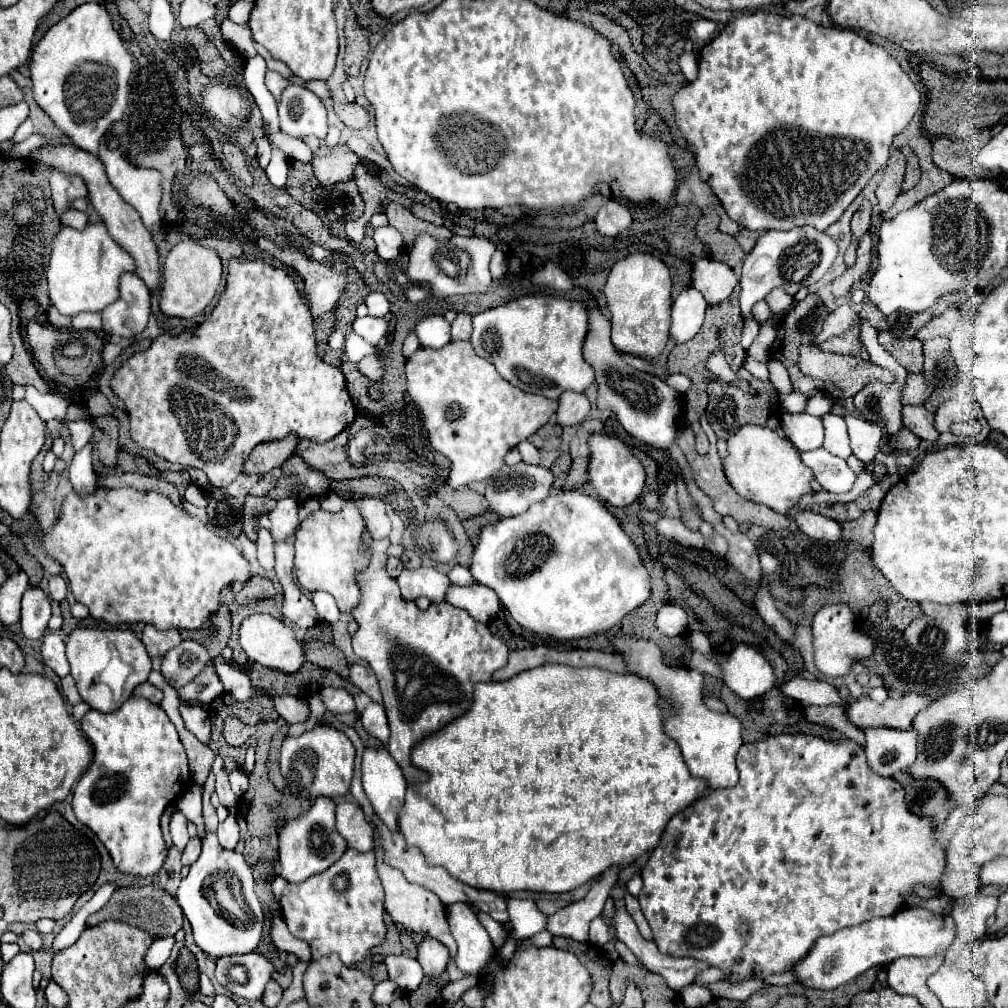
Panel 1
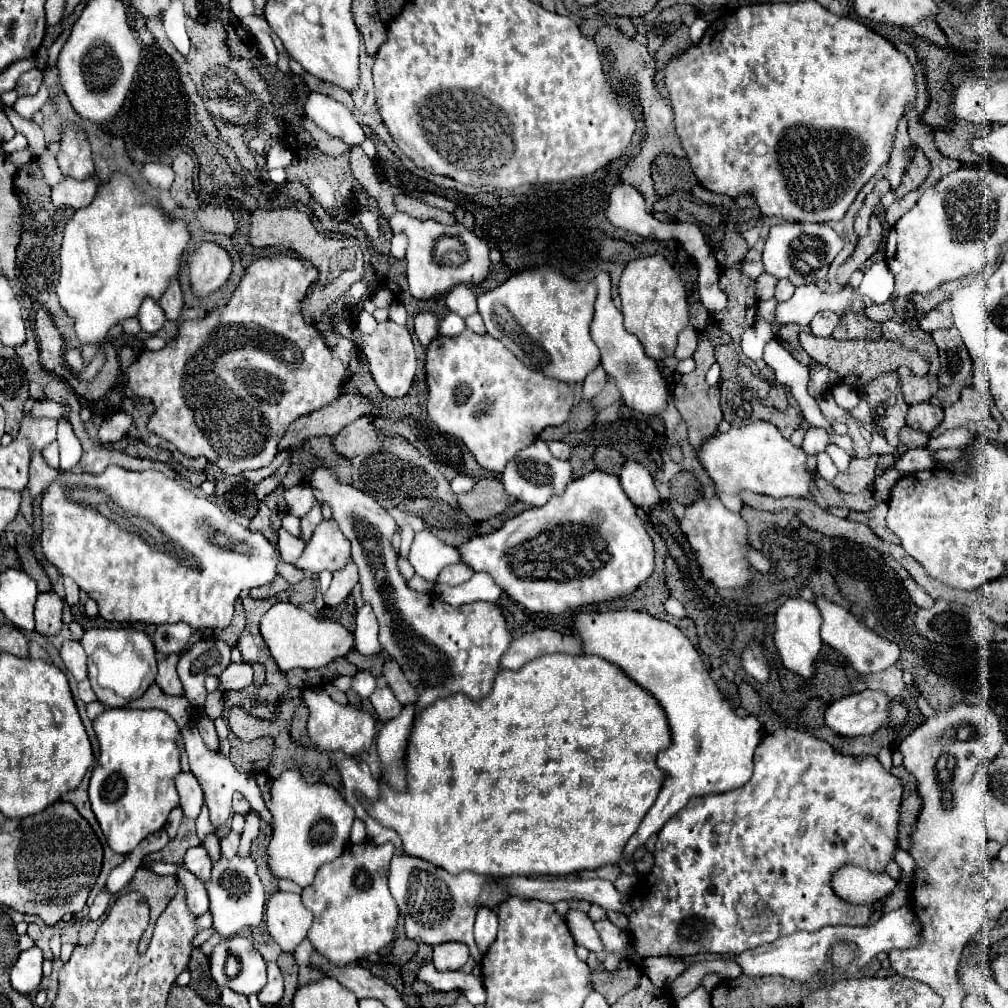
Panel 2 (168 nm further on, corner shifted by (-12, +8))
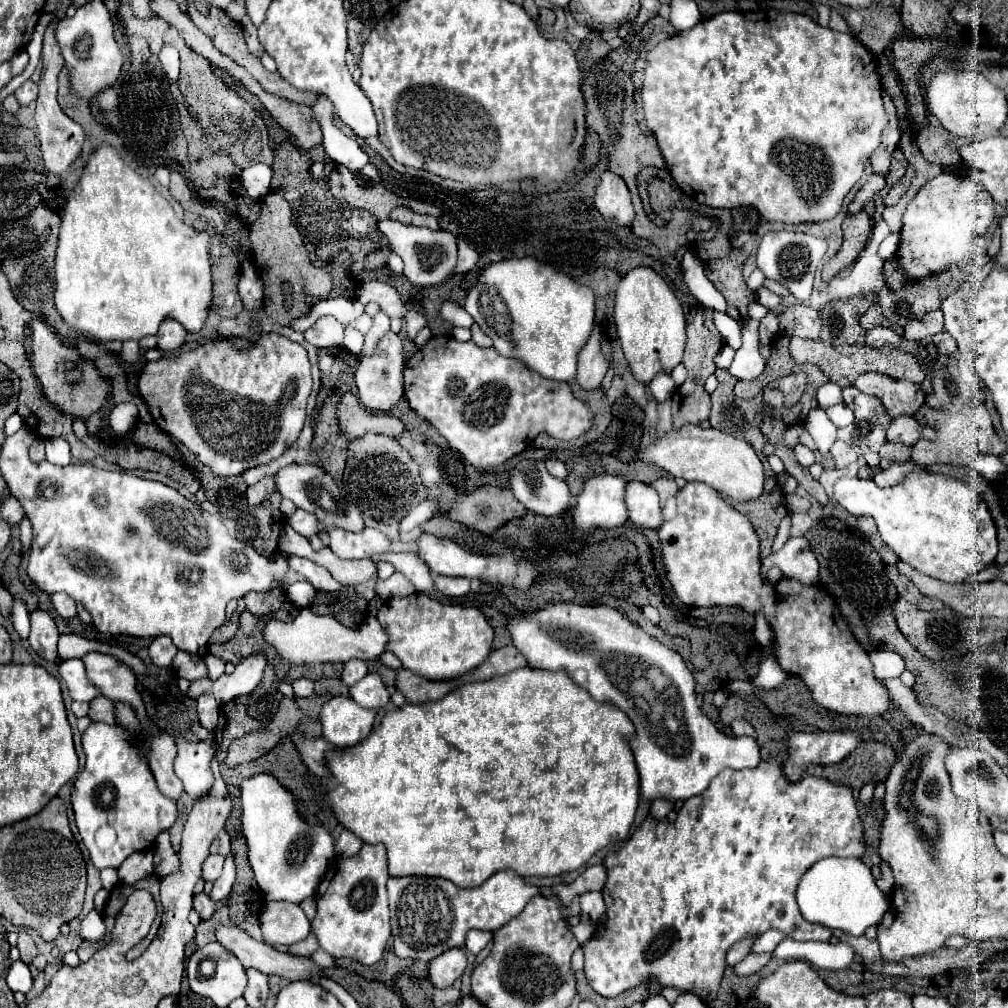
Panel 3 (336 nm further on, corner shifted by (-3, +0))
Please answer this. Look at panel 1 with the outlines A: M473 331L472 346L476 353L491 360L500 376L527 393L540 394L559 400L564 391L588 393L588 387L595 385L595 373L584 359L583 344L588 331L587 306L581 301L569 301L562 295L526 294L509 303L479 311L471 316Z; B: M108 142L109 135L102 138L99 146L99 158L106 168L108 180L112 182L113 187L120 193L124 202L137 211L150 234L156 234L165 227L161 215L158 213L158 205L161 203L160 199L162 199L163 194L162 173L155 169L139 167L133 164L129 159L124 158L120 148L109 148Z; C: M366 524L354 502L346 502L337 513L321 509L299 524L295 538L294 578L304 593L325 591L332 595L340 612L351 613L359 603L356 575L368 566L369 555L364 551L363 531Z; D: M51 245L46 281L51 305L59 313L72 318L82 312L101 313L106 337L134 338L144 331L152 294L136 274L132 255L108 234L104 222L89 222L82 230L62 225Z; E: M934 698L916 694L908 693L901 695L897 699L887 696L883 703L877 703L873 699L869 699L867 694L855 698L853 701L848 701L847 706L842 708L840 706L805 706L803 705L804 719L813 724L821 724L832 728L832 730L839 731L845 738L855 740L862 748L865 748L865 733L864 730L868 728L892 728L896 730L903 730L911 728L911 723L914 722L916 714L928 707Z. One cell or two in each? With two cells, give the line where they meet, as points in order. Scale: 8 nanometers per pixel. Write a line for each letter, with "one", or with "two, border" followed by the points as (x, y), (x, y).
A: one
B: one
C: one
D: two, border (135, 274), (125, 273), (120, 277), (118, 283), (119, 297), (100, 312)
E: two, border (843, 708), (843, 717), (862, 732)

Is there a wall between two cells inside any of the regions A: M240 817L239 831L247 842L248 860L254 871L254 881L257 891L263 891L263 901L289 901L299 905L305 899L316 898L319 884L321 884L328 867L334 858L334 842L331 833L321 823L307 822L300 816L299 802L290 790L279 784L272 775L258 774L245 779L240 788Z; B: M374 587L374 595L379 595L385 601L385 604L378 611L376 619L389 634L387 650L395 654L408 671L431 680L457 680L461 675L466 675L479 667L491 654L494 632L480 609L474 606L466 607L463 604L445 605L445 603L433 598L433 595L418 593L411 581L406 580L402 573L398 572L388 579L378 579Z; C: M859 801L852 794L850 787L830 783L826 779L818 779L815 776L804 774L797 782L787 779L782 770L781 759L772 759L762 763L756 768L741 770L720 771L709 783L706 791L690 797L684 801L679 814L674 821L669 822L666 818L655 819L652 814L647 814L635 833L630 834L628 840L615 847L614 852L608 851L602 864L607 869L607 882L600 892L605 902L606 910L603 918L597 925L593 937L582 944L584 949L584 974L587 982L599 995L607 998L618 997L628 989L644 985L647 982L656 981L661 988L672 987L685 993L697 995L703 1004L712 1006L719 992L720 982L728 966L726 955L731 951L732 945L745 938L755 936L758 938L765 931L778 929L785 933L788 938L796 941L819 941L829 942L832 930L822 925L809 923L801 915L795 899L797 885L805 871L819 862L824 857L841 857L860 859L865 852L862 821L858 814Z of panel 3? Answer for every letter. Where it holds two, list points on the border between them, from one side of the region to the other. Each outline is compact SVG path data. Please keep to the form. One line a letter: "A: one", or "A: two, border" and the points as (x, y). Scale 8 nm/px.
A: one
B: two, border (416, 592), (404, 597), (391, 597), (386, 602)
C: one

